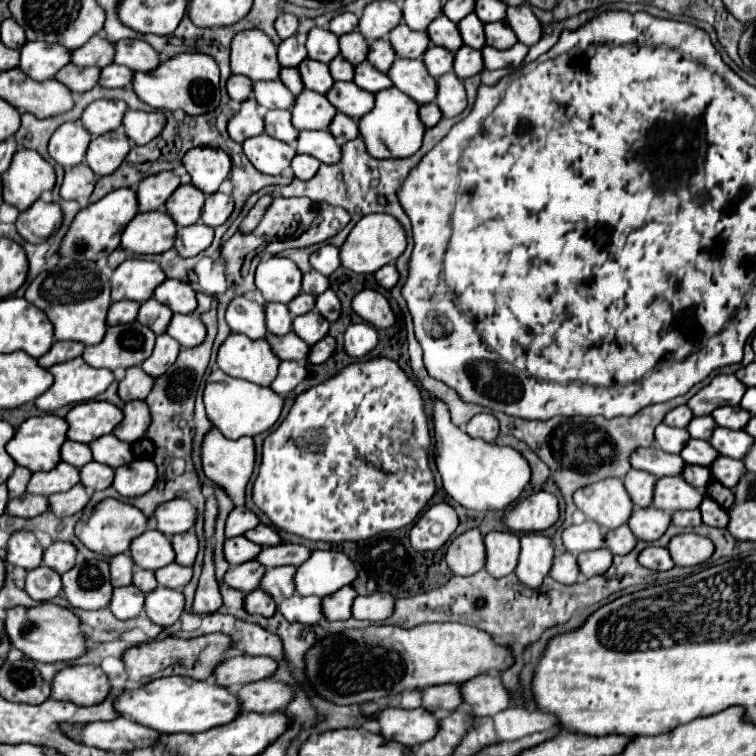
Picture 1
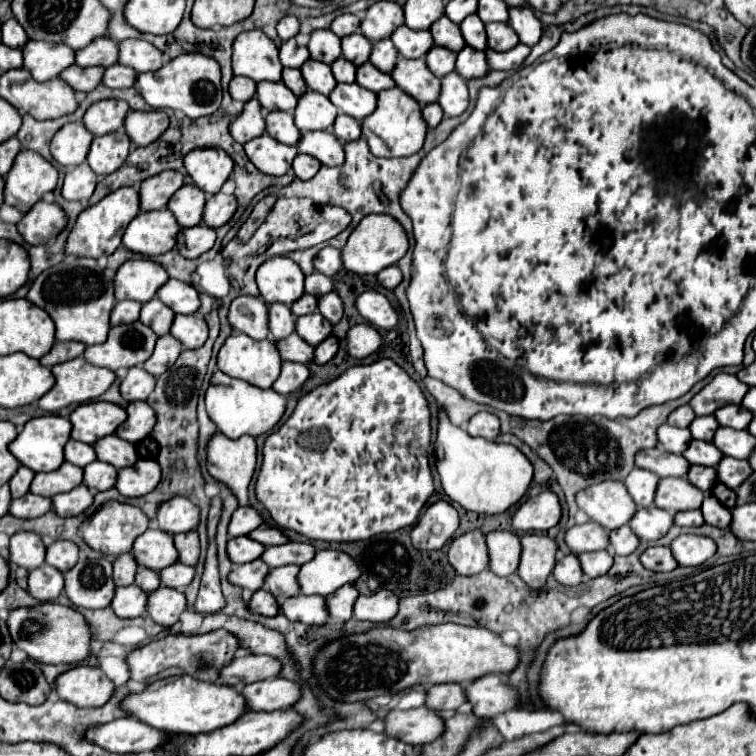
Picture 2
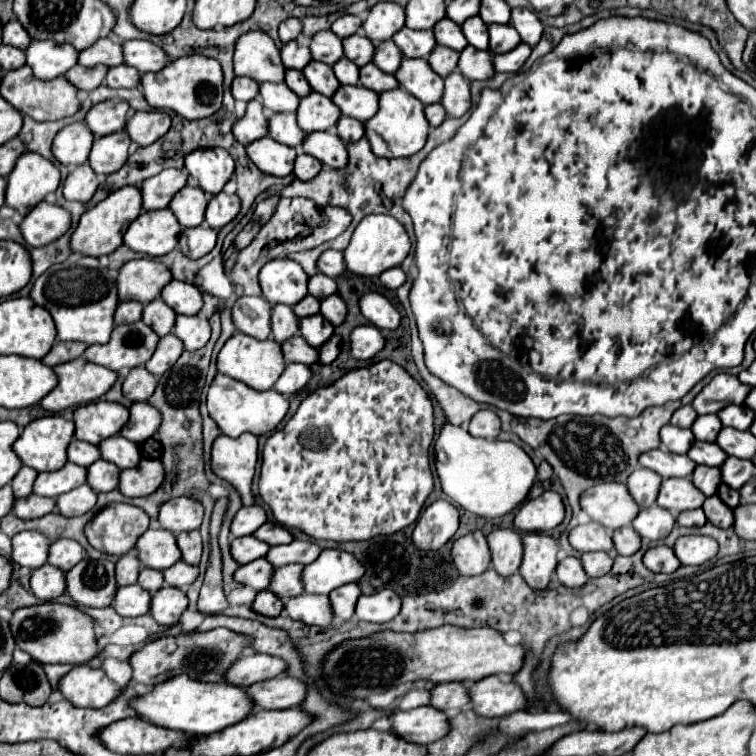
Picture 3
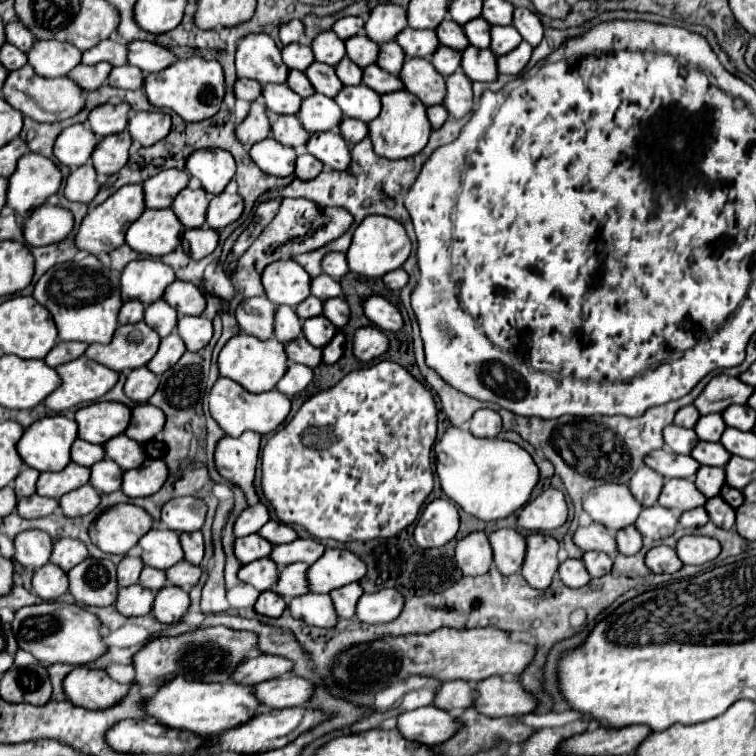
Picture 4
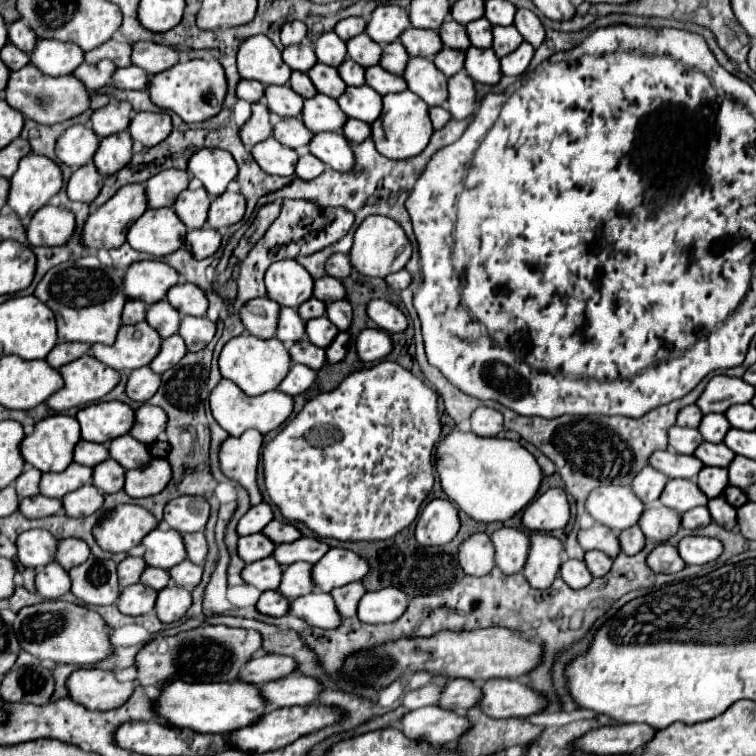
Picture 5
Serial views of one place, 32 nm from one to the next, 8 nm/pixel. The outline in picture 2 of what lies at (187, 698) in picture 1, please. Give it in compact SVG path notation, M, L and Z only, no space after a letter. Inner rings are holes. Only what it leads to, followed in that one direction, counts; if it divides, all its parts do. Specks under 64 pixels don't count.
M172 676L166 680L158 680L150 684L144 692L126 696L122 706L130 716L158 730L174 734L190 734L190 736L214 732L222 726L228 726L248 710L246 700L238 690L226 684L198 682L192 676Z

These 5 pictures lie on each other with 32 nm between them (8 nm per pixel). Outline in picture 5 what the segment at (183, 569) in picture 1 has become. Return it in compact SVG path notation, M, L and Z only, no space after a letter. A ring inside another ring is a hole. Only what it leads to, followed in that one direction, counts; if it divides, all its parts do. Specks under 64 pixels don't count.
M184 560L184 562L180 562L178 566L170 568L172 582L178 584L178 586L184 586L184 588L190 590L190 592L200 584L202 572L204 572L204 568L198 566L198 564L194 564L194 562L190 562L190 560Z

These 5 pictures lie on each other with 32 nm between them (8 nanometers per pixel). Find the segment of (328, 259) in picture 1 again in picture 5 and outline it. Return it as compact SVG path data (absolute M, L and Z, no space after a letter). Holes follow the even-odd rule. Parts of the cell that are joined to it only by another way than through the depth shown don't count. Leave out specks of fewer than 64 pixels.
M334 254L328 262L326 262L326 274L334 276L338 280L346 278L352 274L352 264L350 258L346 254Z

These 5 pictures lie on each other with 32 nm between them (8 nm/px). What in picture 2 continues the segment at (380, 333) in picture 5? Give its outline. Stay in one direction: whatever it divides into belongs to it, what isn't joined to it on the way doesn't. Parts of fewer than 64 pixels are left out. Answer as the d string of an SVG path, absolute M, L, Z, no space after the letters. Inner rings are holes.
M358 324L348 332L348 352L354 358L368 358L382 346L382 336L370 324Z

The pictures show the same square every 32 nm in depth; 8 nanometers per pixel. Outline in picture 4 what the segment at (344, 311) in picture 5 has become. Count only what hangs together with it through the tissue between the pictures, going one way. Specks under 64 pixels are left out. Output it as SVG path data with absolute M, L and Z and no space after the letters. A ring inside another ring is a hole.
M332 298L324 302L324 316L336 326L336 328L344 328L350 320L350 306L344 298Z

